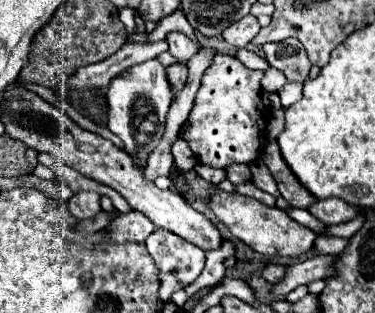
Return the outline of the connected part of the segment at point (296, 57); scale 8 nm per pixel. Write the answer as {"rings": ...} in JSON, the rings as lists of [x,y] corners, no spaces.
{"rings":[[[298,39],[266,43],[262,49],[264,49],[264,59],[270,63],[270,67],[282,71],[286,75],[286,81],[304,83],[308,79],[312,63],[308,61],[304,45]]]}

